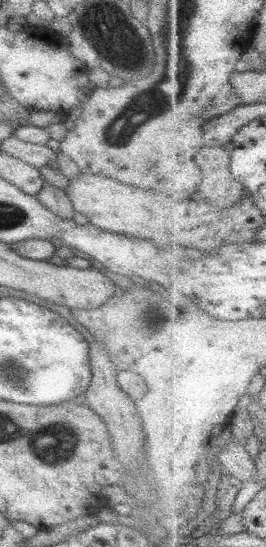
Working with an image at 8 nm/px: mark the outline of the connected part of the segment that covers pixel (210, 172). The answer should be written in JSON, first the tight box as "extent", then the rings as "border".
{"extent":[196,146,246,208],"border":[[[204,146],[196,156],[198,164],[203,168],[203,184],[199,186],[201,194],[219,208],[229,207],[245,195],[246,189],[237,182],[230,168],[232,153],[222,147]]]}

